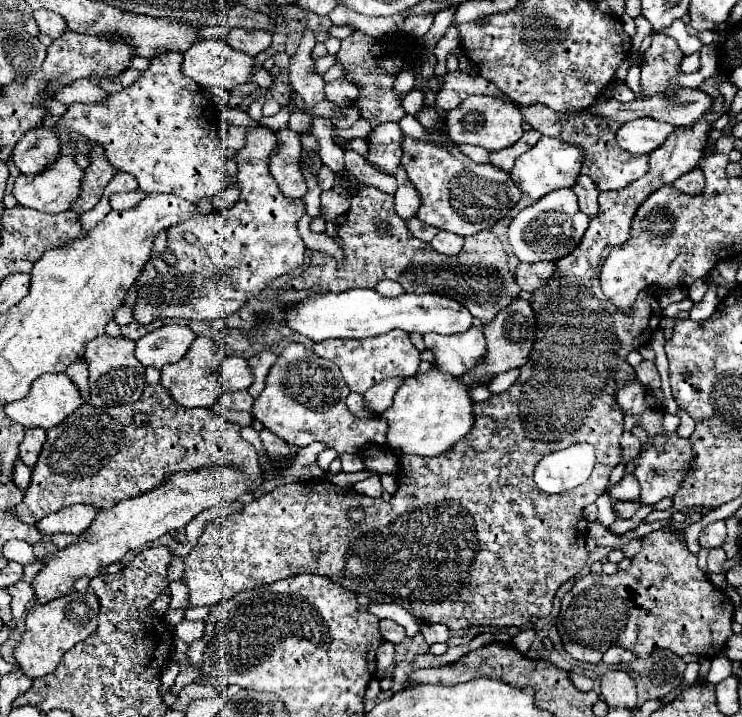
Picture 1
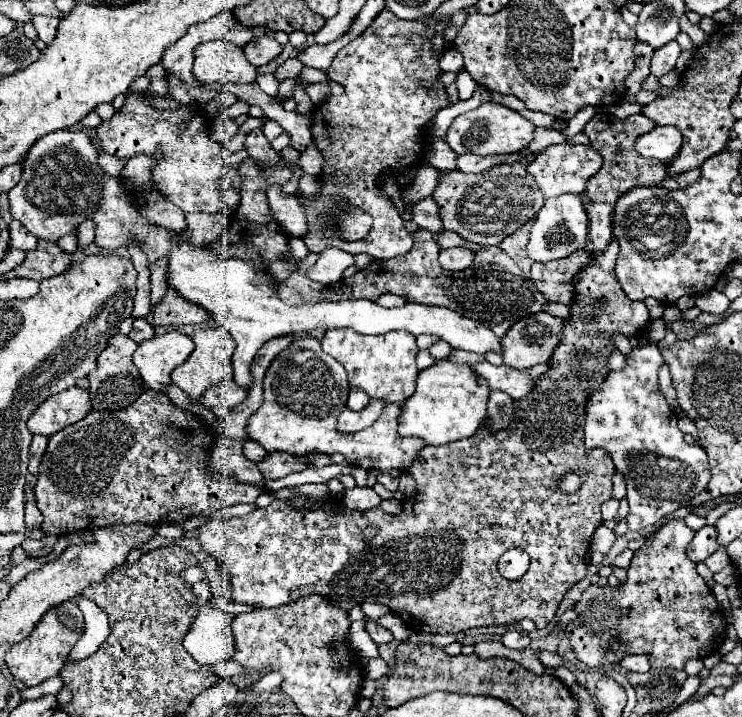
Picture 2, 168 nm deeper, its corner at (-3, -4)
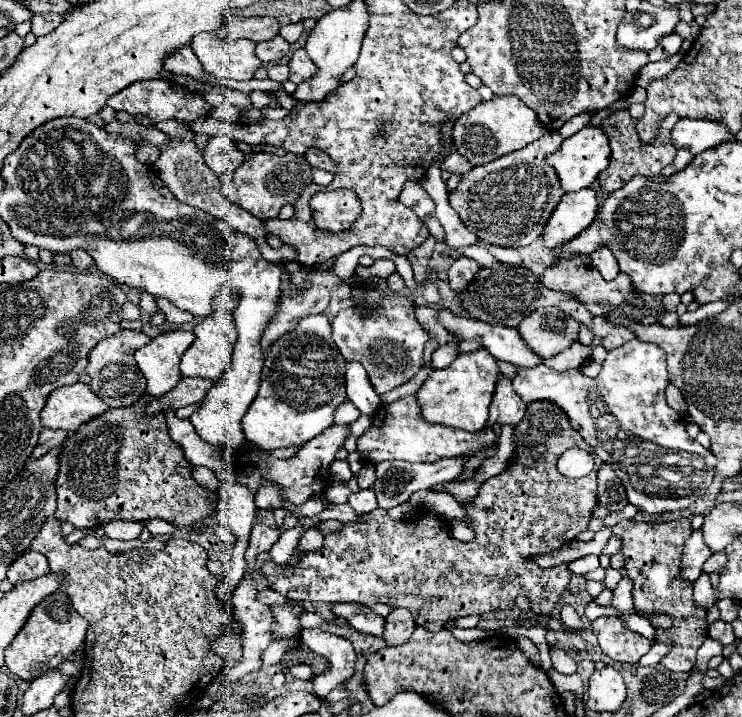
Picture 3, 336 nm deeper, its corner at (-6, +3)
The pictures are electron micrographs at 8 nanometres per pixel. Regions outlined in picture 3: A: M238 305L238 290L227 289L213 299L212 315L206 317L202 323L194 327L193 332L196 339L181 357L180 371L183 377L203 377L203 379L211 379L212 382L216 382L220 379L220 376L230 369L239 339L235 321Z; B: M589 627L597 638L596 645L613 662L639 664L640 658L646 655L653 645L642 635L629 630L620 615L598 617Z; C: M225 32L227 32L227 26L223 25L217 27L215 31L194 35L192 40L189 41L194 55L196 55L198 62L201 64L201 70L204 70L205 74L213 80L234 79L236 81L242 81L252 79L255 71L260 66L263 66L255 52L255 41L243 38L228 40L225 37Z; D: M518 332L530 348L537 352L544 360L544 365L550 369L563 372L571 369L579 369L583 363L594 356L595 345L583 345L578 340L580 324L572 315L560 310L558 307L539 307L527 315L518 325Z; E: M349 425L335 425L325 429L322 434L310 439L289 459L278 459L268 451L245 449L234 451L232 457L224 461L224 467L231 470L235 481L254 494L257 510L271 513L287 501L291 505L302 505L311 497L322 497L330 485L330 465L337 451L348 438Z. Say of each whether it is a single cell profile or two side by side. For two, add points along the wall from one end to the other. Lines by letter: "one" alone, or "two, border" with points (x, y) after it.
A: one
B: one
C: one
D: two, border (578, 341), (575, 340), (558, 354), (544, 360)
E: two, border (255, 494), (259, 487), (265, 481), (268, 481), (280, 491), (280, 495), (285, 500)

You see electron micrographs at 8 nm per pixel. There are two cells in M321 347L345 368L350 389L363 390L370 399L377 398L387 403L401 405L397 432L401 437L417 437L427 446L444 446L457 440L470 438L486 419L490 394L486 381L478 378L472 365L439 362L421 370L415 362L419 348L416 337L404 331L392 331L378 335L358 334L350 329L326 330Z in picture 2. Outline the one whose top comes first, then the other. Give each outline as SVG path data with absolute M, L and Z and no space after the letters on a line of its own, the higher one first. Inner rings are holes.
M350 329L326 330L321 347L345 368L350 389L363 390L370 399L403 405L415 391L419 368L415 362L419 348L416 337L404 331L378 335L358 334Z
M447 361L435 363L419 372L413 395L401 405L401 413L397 417L397 432L401 437L417 437L427 446L444 446L450 442L470 438L486 419L489 394L486 381L475 375L472 365Z

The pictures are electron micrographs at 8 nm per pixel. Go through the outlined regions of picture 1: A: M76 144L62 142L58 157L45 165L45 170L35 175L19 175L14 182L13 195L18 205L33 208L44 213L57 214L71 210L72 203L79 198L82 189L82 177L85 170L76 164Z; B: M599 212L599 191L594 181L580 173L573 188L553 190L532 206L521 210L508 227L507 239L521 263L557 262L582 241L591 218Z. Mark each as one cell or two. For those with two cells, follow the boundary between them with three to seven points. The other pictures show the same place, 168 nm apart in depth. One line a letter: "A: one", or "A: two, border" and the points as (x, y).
A: one
B: two, border (571, 188), (579, 209), (590, 218)

